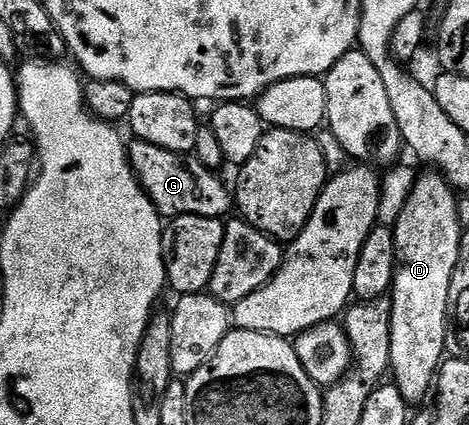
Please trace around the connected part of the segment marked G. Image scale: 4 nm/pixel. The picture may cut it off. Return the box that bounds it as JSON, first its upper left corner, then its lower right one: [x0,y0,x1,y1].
[127,139,233,219]

